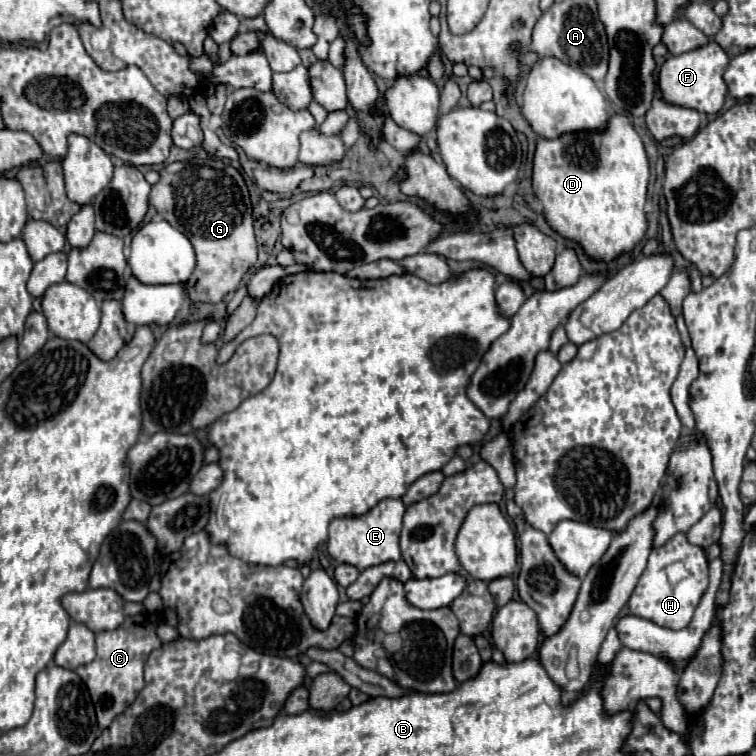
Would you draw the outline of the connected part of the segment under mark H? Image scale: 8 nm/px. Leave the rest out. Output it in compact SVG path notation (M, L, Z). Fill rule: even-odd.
M676 533L664 547L654 549L650 553L648 565L646 565L630 601L628 601L628 609L636 617L654 621L656 625L666 627L666 629L680 631L690 623L690 619L694 615L694 609L700 603L706 589L708 589L708 561L706 561L704 549L700 549L696 545L690 545L686 541L684 533ZM672 563L682 563L688 569L690 577L682 579L676 585L670 585L670 581L666 577L666 567L672 565Z

